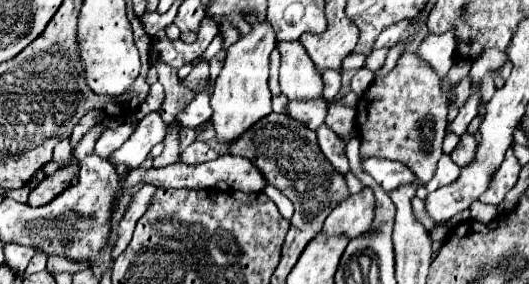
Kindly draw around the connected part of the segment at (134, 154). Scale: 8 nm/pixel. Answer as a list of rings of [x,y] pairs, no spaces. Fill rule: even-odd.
[[[149,113],[145,115],[135,133],[117,149],[109,155],[109,163],[113,165],[127,165],[129,169],[141,167],[145,157],[149,155],[151,147],[159,141],[163,141],[165,135],[165,123],[161,121],[159,113]]]

